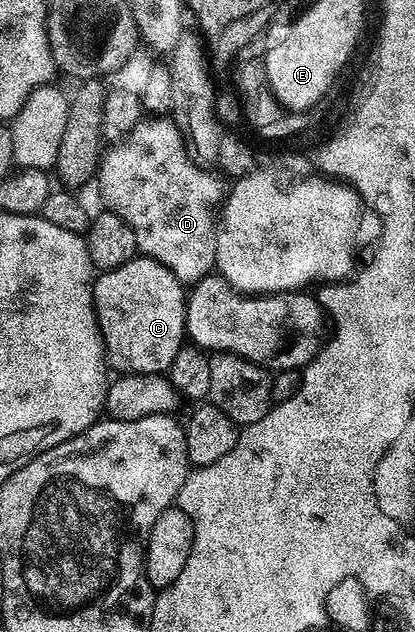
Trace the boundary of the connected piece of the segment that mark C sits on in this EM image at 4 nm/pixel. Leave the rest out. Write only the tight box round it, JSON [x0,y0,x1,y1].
[92,254,186,374]

